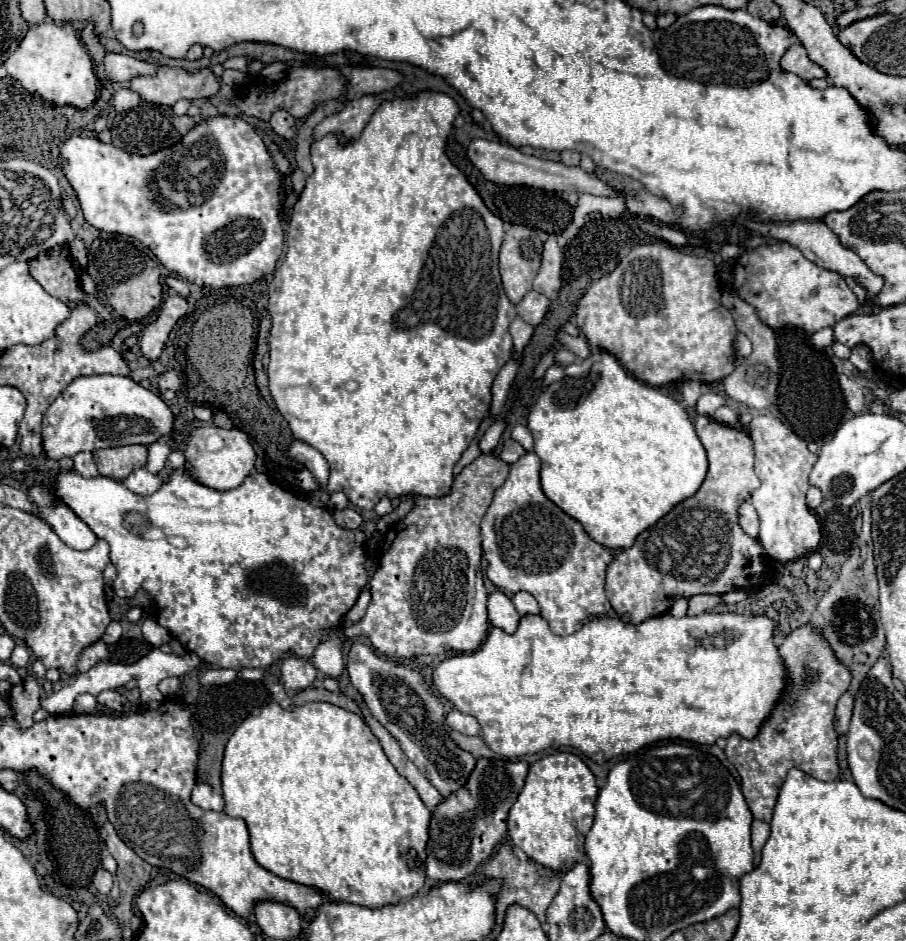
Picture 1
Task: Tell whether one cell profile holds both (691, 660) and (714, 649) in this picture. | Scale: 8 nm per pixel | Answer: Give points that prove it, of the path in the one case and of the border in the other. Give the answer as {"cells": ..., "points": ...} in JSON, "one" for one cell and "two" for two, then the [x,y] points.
{"cells":"one","points":[[705,659]]}

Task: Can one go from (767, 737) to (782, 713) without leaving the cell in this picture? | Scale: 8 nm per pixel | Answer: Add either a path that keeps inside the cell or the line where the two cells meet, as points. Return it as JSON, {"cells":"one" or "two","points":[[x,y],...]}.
{"cells":"one","points":[[770,723]]}

